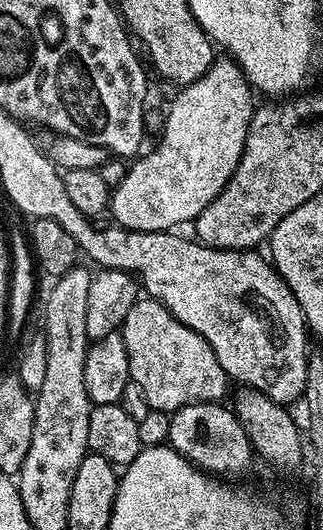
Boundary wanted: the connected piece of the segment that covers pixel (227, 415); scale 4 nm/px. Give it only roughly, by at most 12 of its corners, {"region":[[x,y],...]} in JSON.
{"region":[[220,401],[170,413],[168,445],[198,470],[241,474],[247,432]]}

